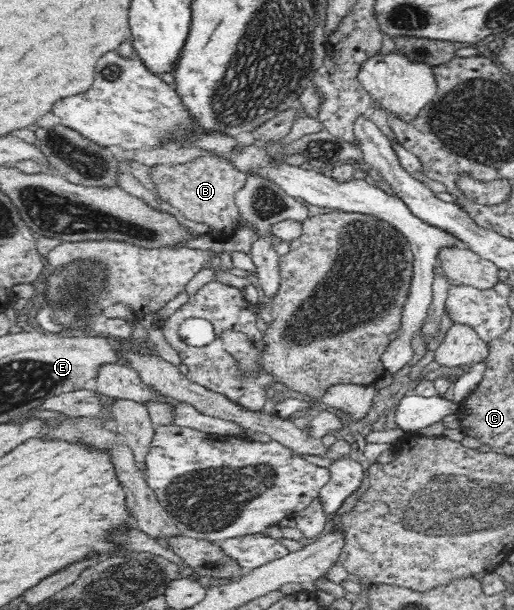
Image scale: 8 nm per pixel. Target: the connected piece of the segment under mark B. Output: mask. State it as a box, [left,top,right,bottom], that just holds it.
[148,156,247,241]

